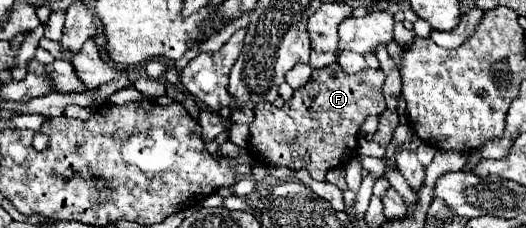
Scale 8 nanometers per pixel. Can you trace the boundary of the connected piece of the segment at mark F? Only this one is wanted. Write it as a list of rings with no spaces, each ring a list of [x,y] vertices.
[[[338,63],[316,69],[312,81],[304,89],[296,89],[294,97],[284,103],[284,107],[274,107],[272,103],[256,105],[254,121],[250,123],[250,151],[264,165],[282,165],[288,169],[306,169],[314,181],[324,181],[332,167],[344,163],[344,159],[358,156],[358,131],[368,115],[380,115],[386,109],[382,95],[384,73],[380,69],[364,69],[352,77],[342,73]]]

